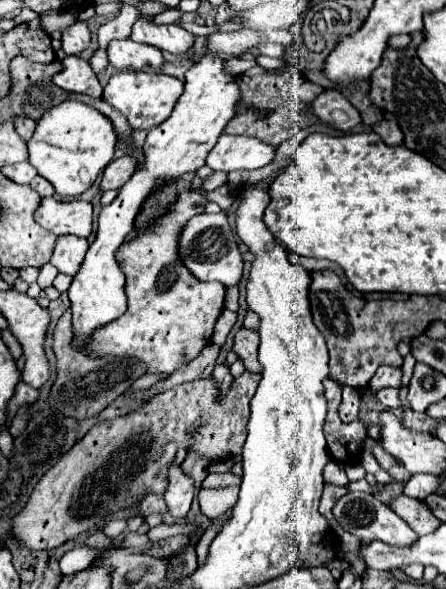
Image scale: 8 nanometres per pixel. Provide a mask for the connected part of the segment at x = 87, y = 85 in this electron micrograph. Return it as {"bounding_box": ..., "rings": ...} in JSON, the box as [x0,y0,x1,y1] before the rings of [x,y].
{"bounding_box":[53,56,101,98],"rings":[[[65,56],[63,70],[53,76],[53,84],[75,94],[87,94],[93,98],[101,98],[101,84],[91,70],[89,62],[79,56]]]}

